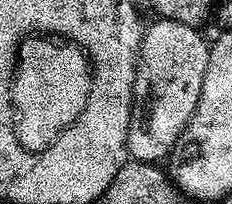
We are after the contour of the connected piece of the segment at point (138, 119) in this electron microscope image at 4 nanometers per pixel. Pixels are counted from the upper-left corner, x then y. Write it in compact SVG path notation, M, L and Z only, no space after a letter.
M161 18L155 21L155 24L145 25L134 66L134 95L130 99L130 129L126 134L126 151L131 161L162 162L169 157L174 144L188 126L196 110L196 102L200 100L200 90L204 86L204 74L208 70L210 44L198 33L201 31L195 25Z

